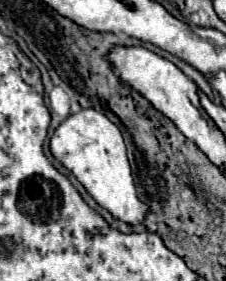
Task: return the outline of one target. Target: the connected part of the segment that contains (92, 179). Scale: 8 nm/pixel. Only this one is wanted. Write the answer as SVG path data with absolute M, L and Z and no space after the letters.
M83 109L69 115L57 127L49 145L55 159L61 161L63 167L79 179L79 183L93 195L93 199L101 207L105 207L107 211L111 211L111 215L125 223L137 225L143 221L147 207L137 199L121 131L103 113L95 109Z

